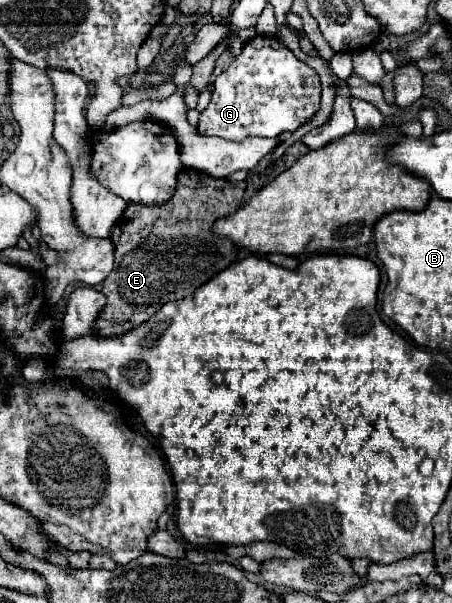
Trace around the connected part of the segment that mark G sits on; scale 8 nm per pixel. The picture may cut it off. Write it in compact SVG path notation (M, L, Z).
M255 36L253 40L245 42L235 62L213 82L211 100L209 106L199 116L197 130L201 136L219 136L225 140L279 136L283 132L293 132L299 126L303 126L319 110L319 98L321 98L321 82L311 66L301 62L279 38Z

